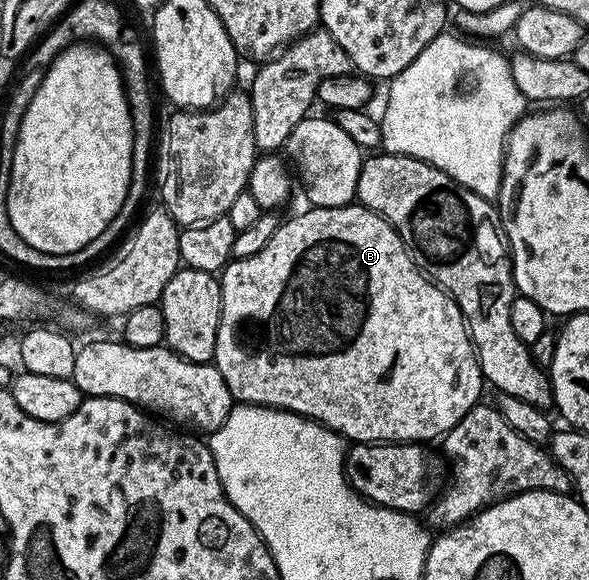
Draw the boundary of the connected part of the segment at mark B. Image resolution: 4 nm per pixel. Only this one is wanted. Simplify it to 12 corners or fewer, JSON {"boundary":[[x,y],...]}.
{"boundary":[[378,212],[285,219],[222,269],[233,401],[439,441],[486,381]]}

